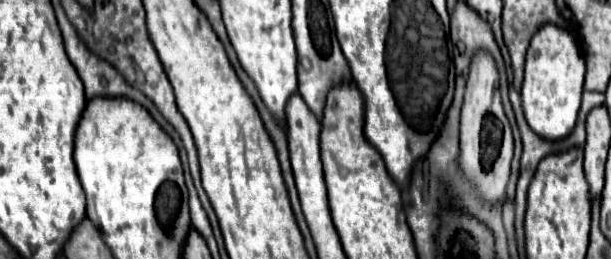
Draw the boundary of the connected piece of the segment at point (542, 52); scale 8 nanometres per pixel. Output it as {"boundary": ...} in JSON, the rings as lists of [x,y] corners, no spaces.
{"boundary":[[[541,25],[531,37],[525,57],[525,79],[521,89],[523,111],[529,127],[545,139],[567,137],[577,121],[585,77],[585,57],[569,29]]]}

